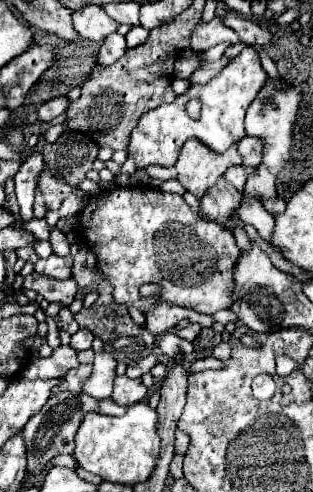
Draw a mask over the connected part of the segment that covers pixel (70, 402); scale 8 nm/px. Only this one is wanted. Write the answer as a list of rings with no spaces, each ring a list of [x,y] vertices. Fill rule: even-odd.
[[[61,392],[59,396],[49,398],[49,402],[41,408],[39,414],[35,414],[23,428],[23,440],[27,444],[27,474],[29,476],[41,476],[51,468],[51,462],[59,454],[73,454],[75,449],[74,436],[87,412],[99,412],[107,416],[123,416],[125,406],[115,404],[113,400],[95,400],[87,394],[73,394],[73,392]]]

